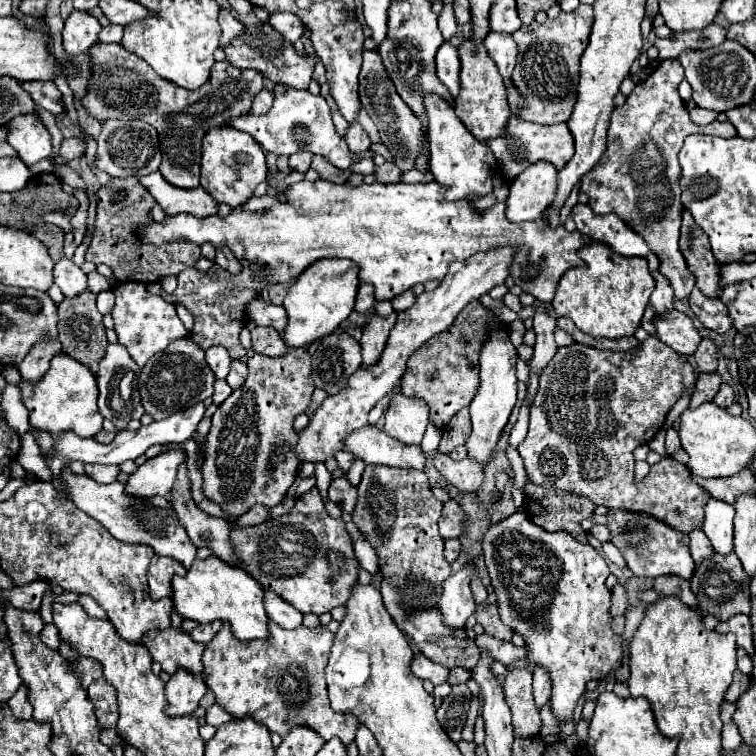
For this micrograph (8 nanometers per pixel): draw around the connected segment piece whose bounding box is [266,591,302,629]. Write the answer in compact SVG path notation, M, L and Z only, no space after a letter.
M266 591L266 613L282 629L298 629L302 625L302 615L298 615L294 607L282 603L276 595L270 595L270 591Z

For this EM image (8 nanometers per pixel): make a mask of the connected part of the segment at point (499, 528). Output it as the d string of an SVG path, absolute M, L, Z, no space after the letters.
M524 511L502 519L496 525L490 525L482 537L482 555L492 579L494 593L498 597L500 619L520 633L526 641L530 665L542 665L550 671L552 677L552 697L550 705L558 721L572 717L576 701L586 691L586 681L604 679L622 659L620 637L612 633L610 611L610 593L604 585L610 569L588 543L578 543L572 535L564 531L546 533L534 525Z

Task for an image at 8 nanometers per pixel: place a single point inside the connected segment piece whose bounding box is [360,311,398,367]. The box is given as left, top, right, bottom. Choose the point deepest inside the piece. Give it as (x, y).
(376, 330)

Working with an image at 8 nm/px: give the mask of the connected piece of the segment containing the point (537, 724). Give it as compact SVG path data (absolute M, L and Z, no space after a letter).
M516 667L508 669L502 683L502 691L508 707L512 709L512 725L516 737L536 737L542 731L540 711L532 695L532 669Z

